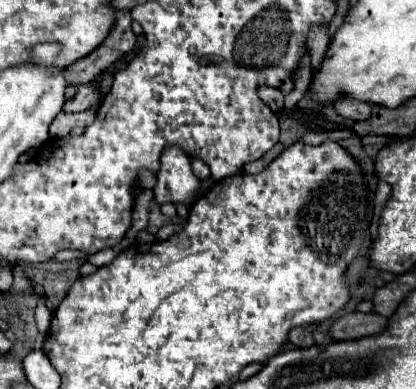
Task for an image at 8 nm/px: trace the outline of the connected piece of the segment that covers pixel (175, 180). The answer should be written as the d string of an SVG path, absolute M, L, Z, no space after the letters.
M176 146L166 148L162 154L162 168L158 172L158 184L154 188L154 200L192 204L200 190L200 178L190 168L190 158Z

